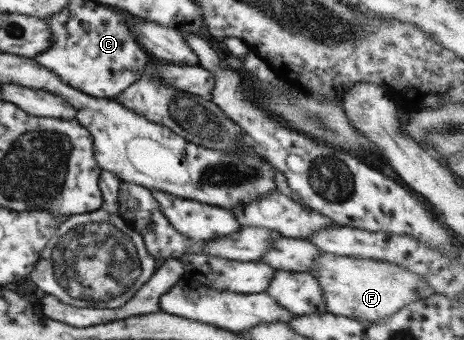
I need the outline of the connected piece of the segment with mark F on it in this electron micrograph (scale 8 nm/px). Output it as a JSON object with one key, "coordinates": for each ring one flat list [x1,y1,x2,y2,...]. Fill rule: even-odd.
{"coordinates":[[321,253,313,259,309,273,323,291,327,313,366,322,387,318,402,307,434,293,418,274,382,260]]}

